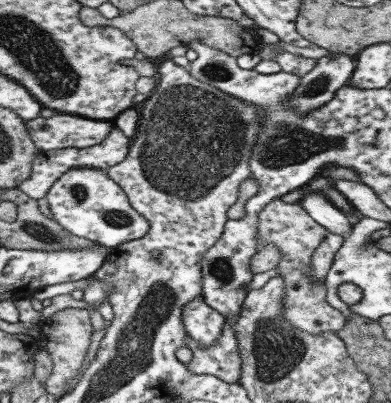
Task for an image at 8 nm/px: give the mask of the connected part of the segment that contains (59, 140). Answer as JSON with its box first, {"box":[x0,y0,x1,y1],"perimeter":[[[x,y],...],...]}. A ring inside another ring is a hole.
{"box":[25,113,114,152],"perimeter":[[[58,113],[48,118],[40,115],[34,119],[25,120],[25,126],[34,146],[39,151],[49,152],[50,150],[67,149],[68,147],[84,149],[100,144],[108,137],[108,133],[114,128],[114,123],[110,120],[86,119],[80,116]]]}

